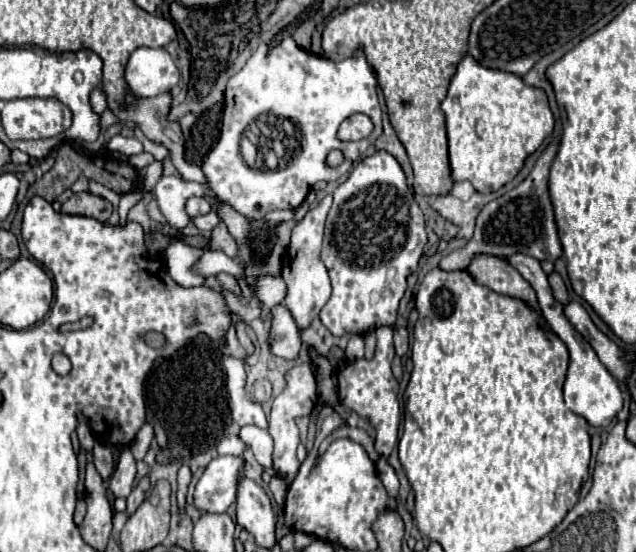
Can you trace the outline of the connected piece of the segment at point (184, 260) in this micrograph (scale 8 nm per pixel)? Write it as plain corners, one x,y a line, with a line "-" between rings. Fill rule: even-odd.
174,241
166,247
166,269
170,277
180,285
180,287
198,287
202,285
202,277
192,271
192,265
200,257
200,249
194,249
182,241

